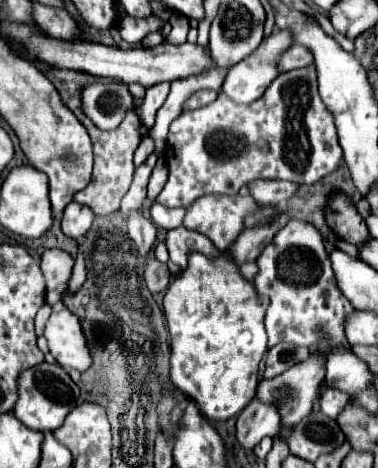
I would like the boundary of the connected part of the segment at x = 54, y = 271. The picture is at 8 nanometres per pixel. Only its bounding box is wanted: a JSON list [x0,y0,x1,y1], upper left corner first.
[40,249,74,291]

